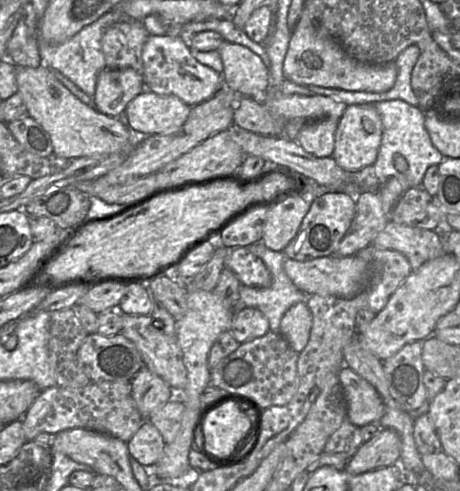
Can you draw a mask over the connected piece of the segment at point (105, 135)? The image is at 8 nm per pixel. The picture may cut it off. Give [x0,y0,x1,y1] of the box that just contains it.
[16,66,134,159]

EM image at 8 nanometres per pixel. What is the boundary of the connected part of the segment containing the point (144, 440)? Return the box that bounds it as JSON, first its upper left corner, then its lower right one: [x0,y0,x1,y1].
[127,420,166,467]

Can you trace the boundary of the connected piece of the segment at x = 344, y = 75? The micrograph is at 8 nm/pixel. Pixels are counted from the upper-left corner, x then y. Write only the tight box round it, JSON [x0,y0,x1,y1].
[283,9,397,92]

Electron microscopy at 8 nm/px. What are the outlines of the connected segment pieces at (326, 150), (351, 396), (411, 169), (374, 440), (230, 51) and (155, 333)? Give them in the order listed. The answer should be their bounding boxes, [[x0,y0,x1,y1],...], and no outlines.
[[296,119,337,157],[338,365,386,428],[373,100,443,192],[345,428,401,475],[217,40,269,98],[121,314,187,388]]

